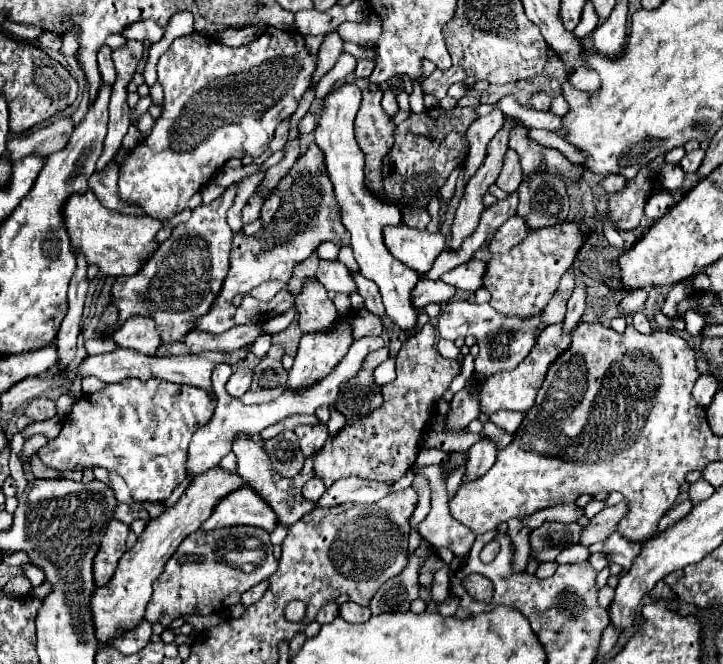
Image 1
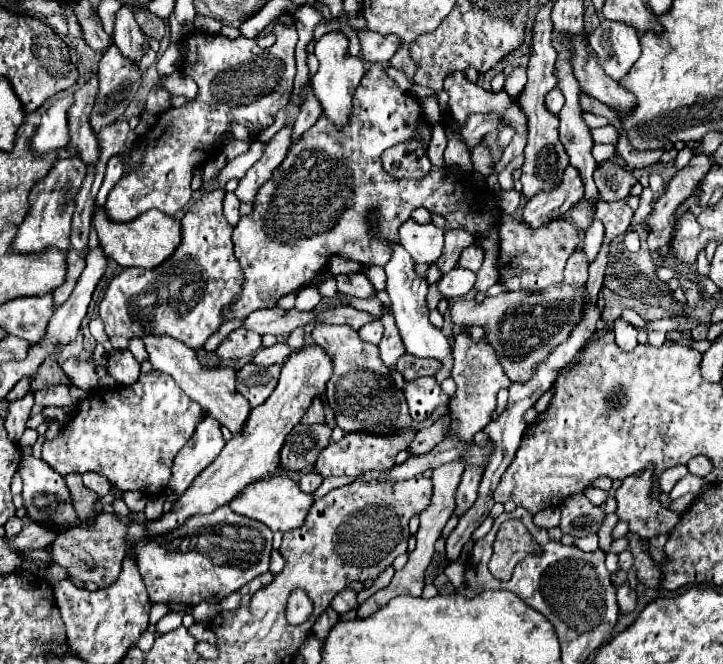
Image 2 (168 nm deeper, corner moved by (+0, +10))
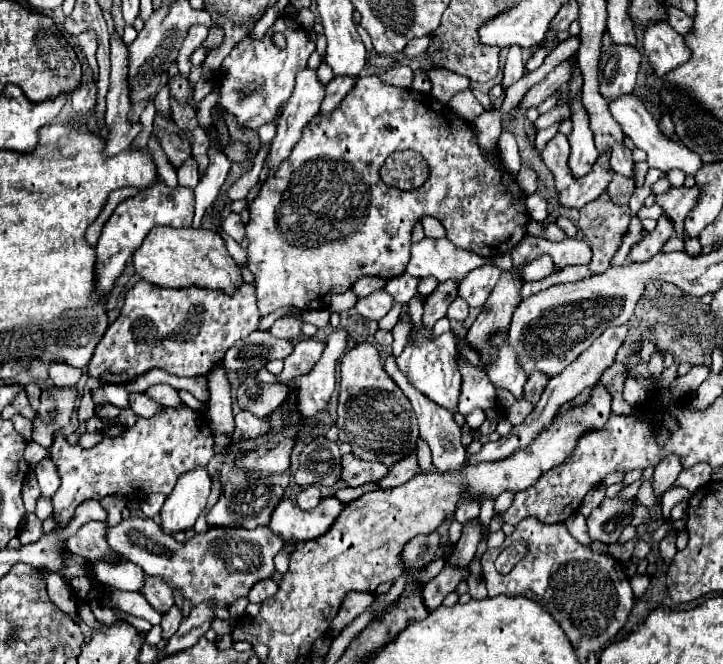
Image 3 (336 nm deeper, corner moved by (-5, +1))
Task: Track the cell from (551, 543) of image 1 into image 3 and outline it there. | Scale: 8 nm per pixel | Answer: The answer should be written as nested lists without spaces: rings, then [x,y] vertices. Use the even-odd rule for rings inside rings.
[[[604,499],[586,519],[590,539],[600,541],[604,545],[616,543],[622,529],[632,519],[634,505],[636,505],[634,499],[628,499],[626,503],[622,503],[618,499]]]

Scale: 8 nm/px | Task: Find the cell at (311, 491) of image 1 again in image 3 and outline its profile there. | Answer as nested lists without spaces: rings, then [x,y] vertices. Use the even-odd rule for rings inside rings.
[[[312,485],[312,487],[306,487],[306,489],[302,489],[302,491],[298,493],[298,497],[296,497],[296,503],[298,503],[298,507],[302,507],[304,511],[308,511],[308,509],[316,507],[316,505],[320,503],[320,499],[322,499],[320,487]]]

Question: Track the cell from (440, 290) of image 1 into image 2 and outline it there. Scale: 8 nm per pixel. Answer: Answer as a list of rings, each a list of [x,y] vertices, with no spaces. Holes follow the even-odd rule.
[[[455,268],[451,272],[447,272],[439,282],[437,282],[441,294],[447,300],[455,300],[455,298],[463,298],[465,294],[469,294],[475,286],[475,272],[467,270],[467,268]]]

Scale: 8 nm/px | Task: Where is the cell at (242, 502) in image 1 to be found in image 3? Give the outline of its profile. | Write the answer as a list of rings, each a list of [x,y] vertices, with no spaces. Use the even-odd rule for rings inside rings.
[[[282,497],[276,509],[272,511],[268,529],[280,535],[284,545],[302,543],[308,539],[316,539],[324,531],[328,531],[332,519],[336,519],[342,509],[344,503],[336,497],[324,497],[312,511],[302,511],[292,499]]]

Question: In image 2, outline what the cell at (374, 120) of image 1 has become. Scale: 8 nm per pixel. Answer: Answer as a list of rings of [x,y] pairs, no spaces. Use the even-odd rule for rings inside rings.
[[[371,64],[371,68],[363,74],[361,84],[355,90],[353,108],[351,108],[351,120],[347,120],[347,126],[331,126],[327,118],[319,118],[317,124],[307,130],[301,138],[297,138],[285,160],[275,168],[275,174],[259,188],[253,200],[253,212],[249,216],[241,216],[239,224],[233,230],[233,244],[235,244],[235,258],[239,260],[245,282],[243,282],[243,294],[235,304],[235,312],[227,312],[225,318],[247,318],[247,314],[259,310],[259,308],[273,308],[275,302],[299,288],[305,288],[309,284],[319,282],[321,276],[327,272],[329,258],[341,256],[347,260],[355,260],[363,266],[385,266],[391,260],[391,242],[399,242],[399,226],[409,218],[411,210],[415,208],[427,208],[429,212],[441,214],[447,224],[445,230],[463,228],[475,236],[475,240],[485,238],[493,230],[495,218],[499,218],[499,212],[491,212],[485,206],[485,196],[489,194],[489,188],[481,182],[475,184],[473,174],[463,174],[447,164],[433,166],[427,176],[421,180],[397,180],[389,174],[385,174],[381,166],[381,154],[385,148],[391,148],[397,142],[405,142],[409,138],[417,136],[425,149],[429,148],[431,140],[431,126],[425,122],[423,108],[415,96],[409,96],[403,92],[395,80],[391,80],[381,64]],[[471,192],[471,194],[469,194]],[[459,202],[467,202],[467,206],[459,208]],[[375,214],[375,220],[369,224],[367,216]]]

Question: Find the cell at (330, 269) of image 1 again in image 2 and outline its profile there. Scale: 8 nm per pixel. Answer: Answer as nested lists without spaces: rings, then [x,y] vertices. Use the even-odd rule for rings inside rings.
[[[363,272],[351,276],[337,276],[337,288],[341,294],[355,298],[373,298],[377,292]]]

